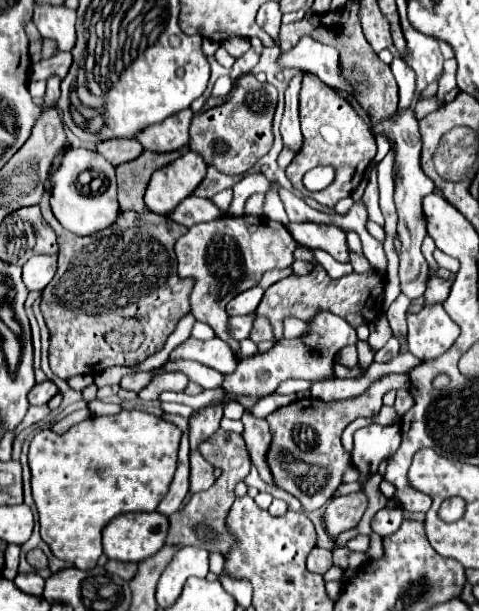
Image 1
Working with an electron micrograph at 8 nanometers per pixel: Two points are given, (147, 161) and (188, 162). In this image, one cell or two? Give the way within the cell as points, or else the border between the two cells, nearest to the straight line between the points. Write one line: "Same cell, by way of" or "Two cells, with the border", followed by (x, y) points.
Two cells, with the border (146, 208), (144, 196), (151, 175), (157, 169), (165, 167), (165, 165), (181, 157), (185, 149)

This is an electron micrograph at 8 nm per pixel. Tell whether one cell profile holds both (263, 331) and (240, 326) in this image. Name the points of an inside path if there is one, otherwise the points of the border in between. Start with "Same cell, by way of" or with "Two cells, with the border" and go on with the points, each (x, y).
Two cells, with the border (250, 338), (251, 331), (254, 330), (255, 319), (258, 316)

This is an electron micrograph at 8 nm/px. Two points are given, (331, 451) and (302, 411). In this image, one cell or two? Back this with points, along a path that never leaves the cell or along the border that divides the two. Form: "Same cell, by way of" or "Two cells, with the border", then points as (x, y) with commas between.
Same cell, by way of (325, 436)

